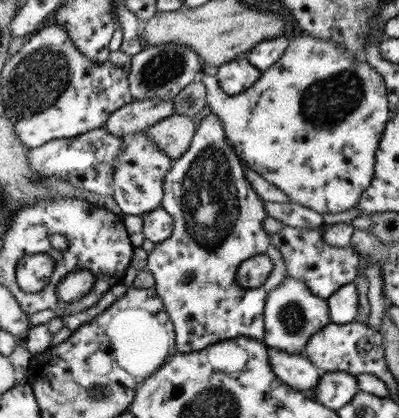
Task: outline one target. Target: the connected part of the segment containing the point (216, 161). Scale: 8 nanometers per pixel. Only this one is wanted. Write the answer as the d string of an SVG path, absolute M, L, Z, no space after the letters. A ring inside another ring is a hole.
M209 113L201 123L199 123L199 129L196 130L191 141L189 149L181 155L181 157L172 160L172 166L169 173L164 177L163 180L164 198L161 207L171 215L173 218L173 229L169 239L156 244L155 248L148 253L148 261L146 269L149 269L153 273L156 285L154 289L158 293L159 297L163 299L163 305L165 305L165 314L167 318L172 321L174 326L175 337L176 337L176 350L179 352L191 352L202 350L204 347L210 346L211 344L217 343L221 340L227 340L235 336L249 336L251 338L264 339L264 305L265 300L269 292L285 278L287 274L287 266L285 260L283 260L283 254L281 250L277 250L277 247L271 242L271 236L265 228L263 228L263 219L268 217L267 210L265 210L266 201L259 197L255 192L255 189L251 186L249 181L246 181L245 168L243 168L243 161L235 153L234 147L230 144L230 141L225 135L225 131L219 117L213 113ZM265 254L271 258L273 262L273 269L267 276L267 279L263 281L259 287L254 289L247 289L239 287L239 283L235 283L235 274L237 274L237 266L251 258L253 255Z

